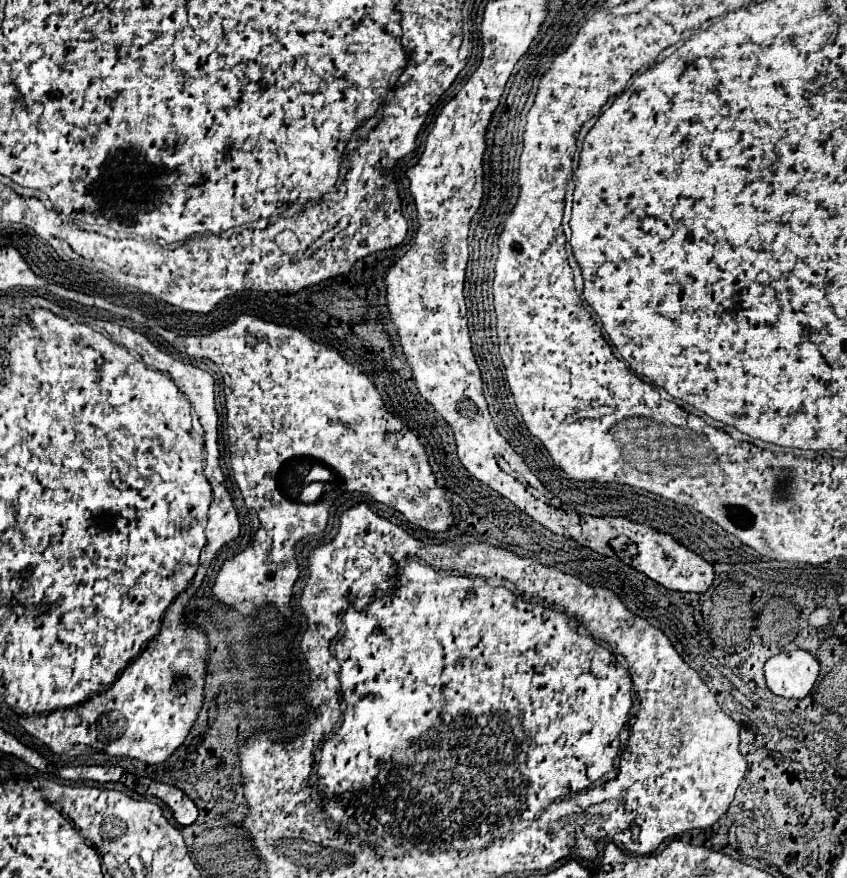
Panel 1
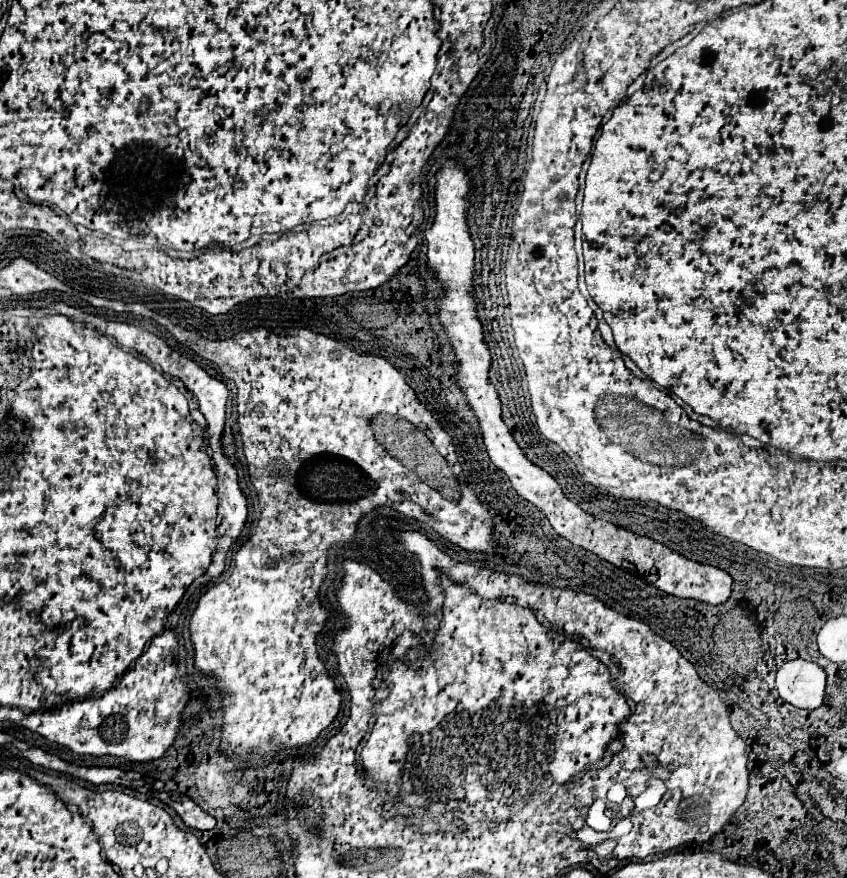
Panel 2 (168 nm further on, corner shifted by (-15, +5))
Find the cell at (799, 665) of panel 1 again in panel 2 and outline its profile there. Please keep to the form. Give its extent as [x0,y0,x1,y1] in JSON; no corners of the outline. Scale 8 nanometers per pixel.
[777,659,827,709]

